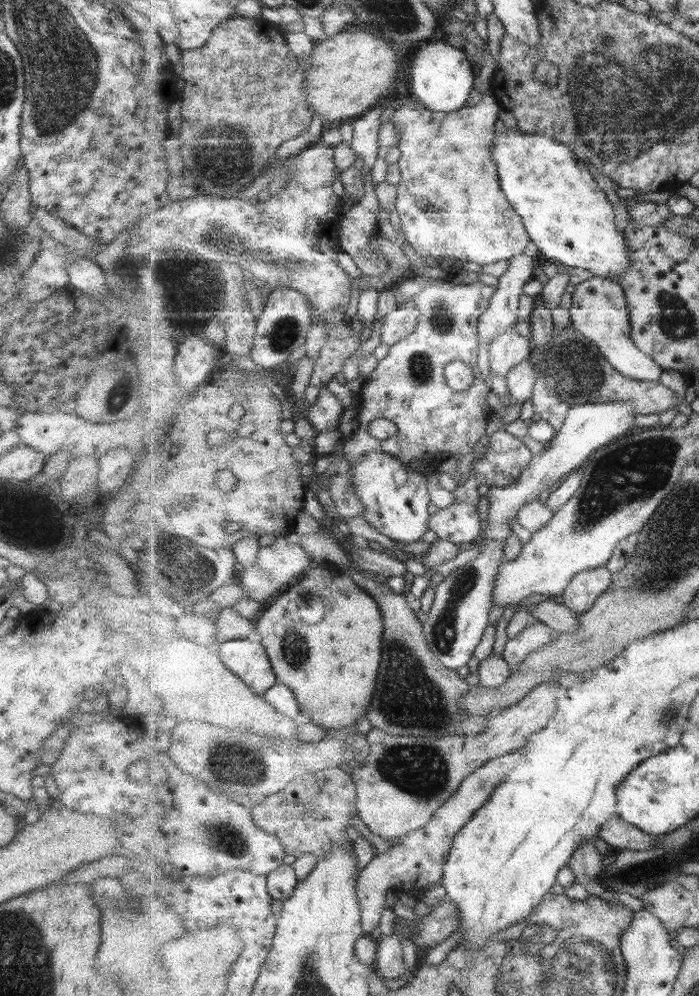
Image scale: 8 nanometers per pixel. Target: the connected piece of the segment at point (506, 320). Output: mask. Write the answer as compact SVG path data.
M524 253L510 258L510 264L499 278L488 310L480 316L478 338L481 343L486 343L489 347L500 334L518 322L519 300L523 286L533 280L536 258L540 260L539 256L526 256Z

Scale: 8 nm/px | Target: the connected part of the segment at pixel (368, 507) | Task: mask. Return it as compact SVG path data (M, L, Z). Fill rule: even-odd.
M383 451L365 453L356 463L351 464L350 472L356 495L364 506L361 516L378 532L404 546L413 544L425 536L425 532L430 529L429 504L431 505L431 498L429 498L428 492L429 481L424 472L413 471L397 457Z

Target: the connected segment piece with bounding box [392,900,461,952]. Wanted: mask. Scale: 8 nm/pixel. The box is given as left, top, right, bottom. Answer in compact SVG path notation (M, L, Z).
M444 900L425 917L415 916L415 920L393 920L393 932L402 938L411 939L421 951L429 950L449 938L460 929L459 908L453 902Z

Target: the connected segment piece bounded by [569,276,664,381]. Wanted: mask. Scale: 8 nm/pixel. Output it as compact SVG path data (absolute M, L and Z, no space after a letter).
M595 276L575 288L571 294L572 305L569 308L573 328L595 343L611 366L626 378L635 381L659 381L664 369L645 354L632 339L628 302L619 281Z

